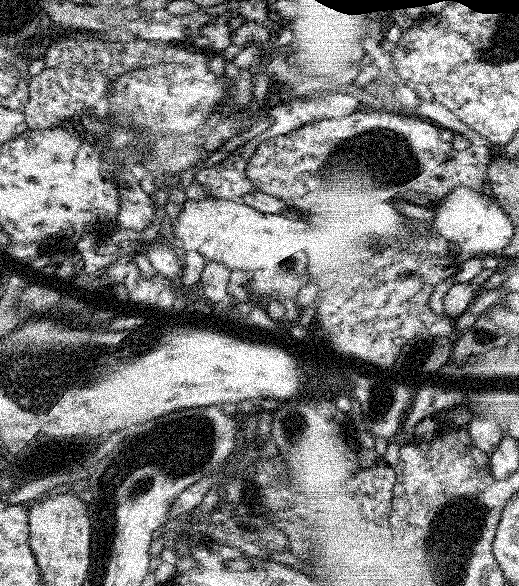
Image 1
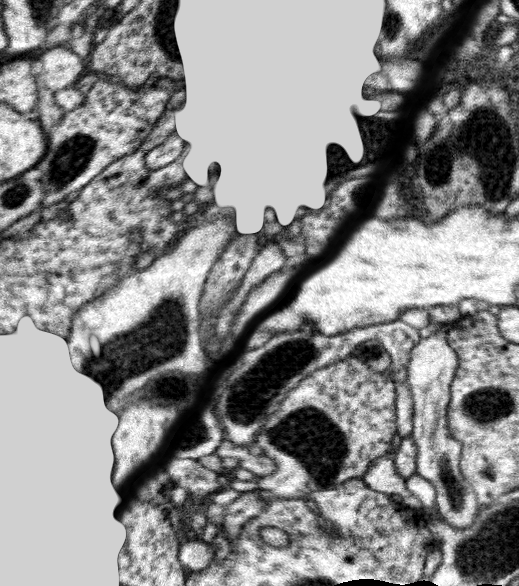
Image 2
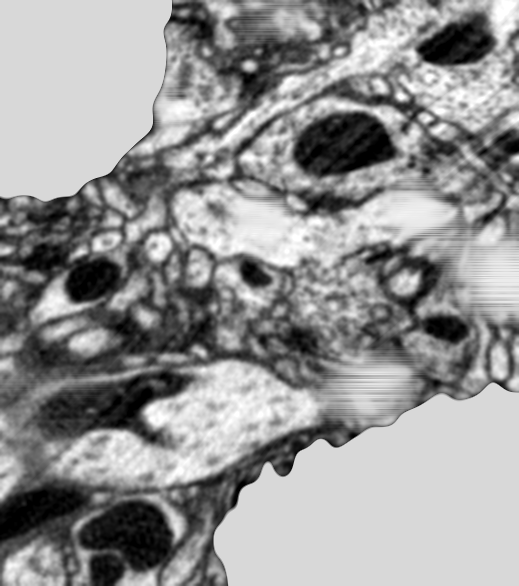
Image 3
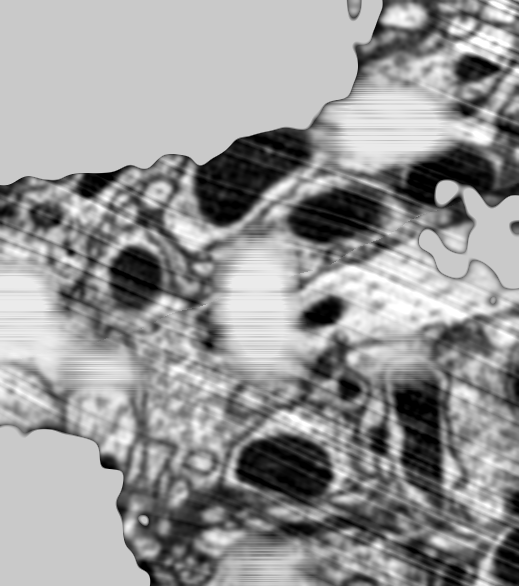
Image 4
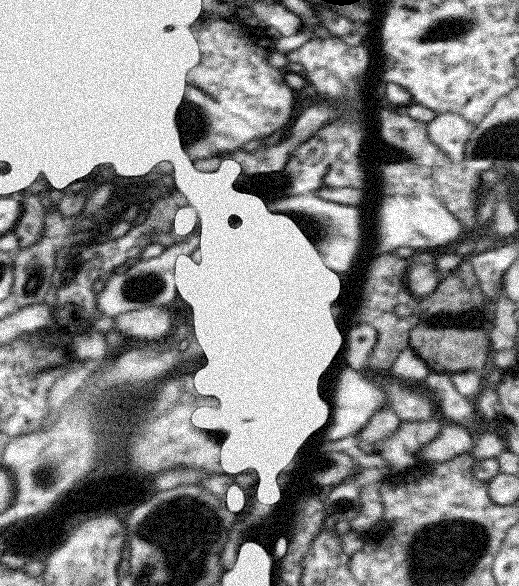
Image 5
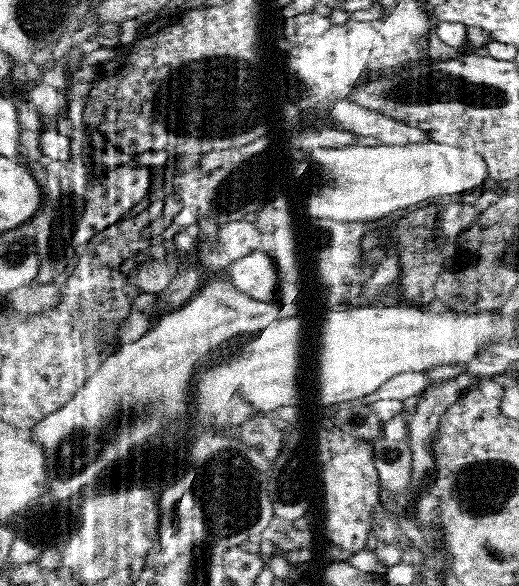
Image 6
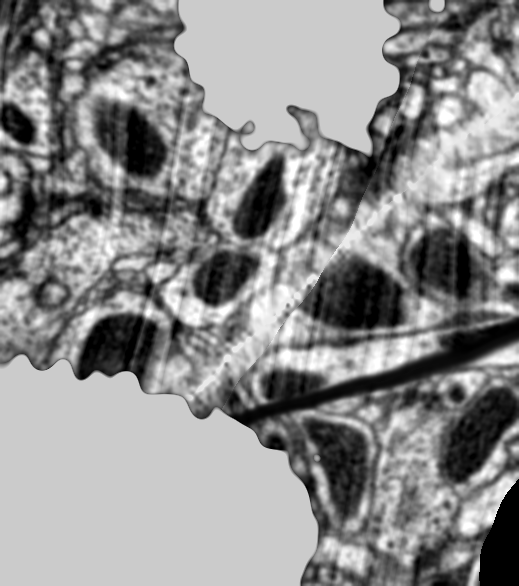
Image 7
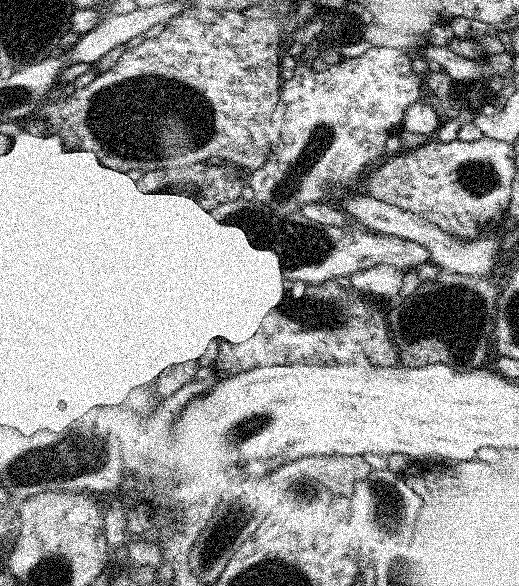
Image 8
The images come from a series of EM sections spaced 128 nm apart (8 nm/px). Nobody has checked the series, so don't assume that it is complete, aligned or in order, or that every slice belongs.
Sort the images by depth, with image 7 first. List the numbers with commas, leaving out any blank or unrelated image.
7, 4, 8, 2, 6, 5, 3, 1

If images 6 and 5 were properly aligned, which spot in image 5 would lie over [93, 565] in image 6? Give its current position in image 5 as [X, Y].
[73, 581]

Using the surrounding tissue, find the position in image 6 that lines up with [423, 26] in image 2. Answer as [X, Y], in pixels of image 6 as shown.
[397, 77]

